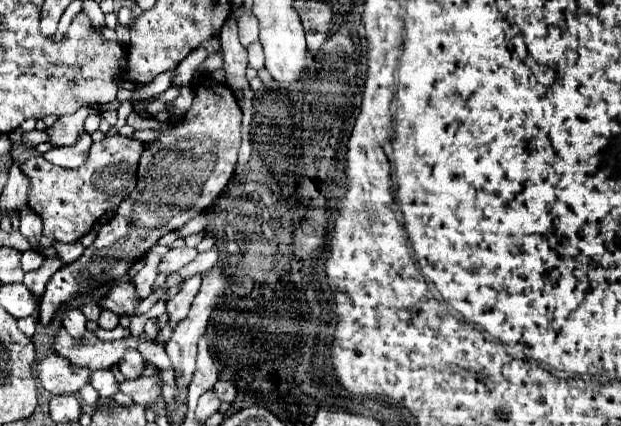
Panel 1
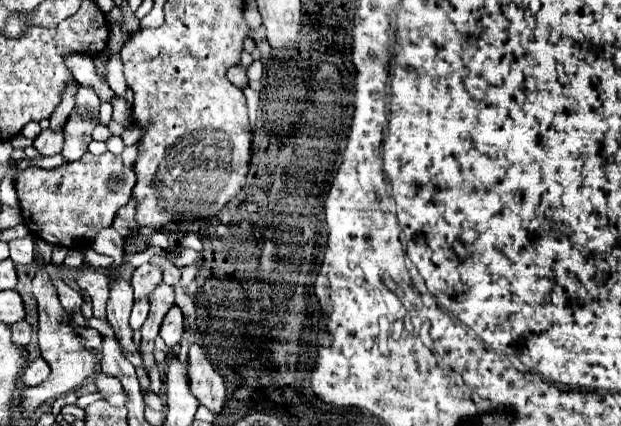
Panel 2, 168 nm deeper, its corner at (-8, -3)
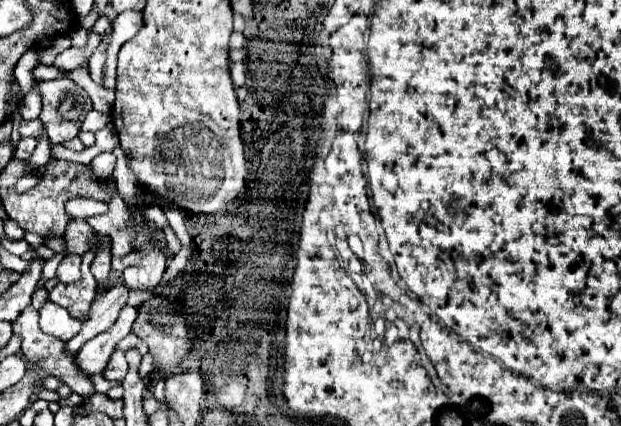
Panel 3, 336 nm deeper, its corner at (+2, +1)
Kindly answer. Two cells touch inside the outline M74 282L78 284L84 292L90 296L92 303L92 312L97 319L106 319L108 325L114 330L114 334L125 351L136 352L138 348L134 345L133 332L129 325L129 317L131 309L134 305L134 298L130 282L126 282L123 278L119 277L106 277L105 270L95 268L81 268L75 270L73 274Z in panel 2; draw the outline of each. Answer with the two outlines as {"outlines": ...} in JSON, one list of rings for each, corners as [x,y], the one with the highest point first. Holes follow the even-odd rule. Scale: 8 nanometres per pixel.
{"outlines":[[[[81,268],[73,274],[74,282],[90,296],[92,312],[97,319],[106,319],[106,302],[108,300],[108,277],[105,270]]],[[[108,277],[108,300],[106,302],[106,321],[111,325],[114,334],[125,351],[136,352],[138,348],[134,345],[133,332],[129,325],[131,309],[134,298],[130,282],[123,278]]]]}

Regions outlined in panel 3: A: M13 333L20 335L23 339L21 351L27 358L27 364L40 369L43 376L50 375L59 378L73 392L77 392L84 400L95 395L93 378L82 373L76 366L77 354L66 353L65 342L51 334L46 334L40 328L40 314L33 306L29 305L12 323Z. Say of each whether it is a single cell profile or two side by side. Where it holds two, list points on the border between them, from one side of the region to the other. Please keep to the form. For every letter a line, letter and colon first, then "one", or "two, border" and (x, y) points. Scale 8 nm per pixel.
A: one

